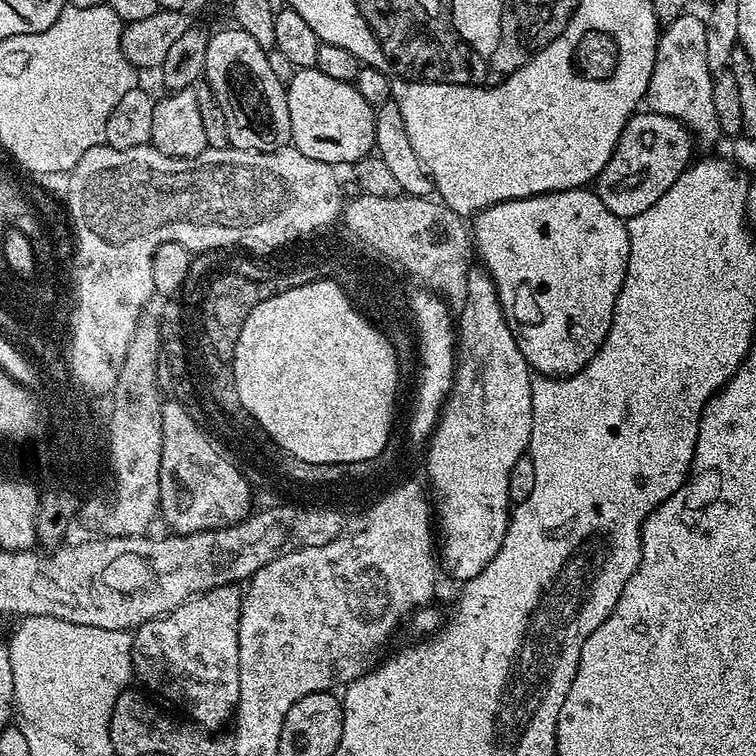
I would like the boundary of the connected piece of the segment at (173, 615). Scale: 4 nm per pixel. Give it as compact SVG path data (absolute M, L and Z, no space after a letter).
M227 584L182 602L165 616L155 616L132 632L132 666L135 679L148 688L161 688L166 695L180 696L187 719L205 730L220 730L233 719L240 697L240 659L238 658L238 622L244 601L241 589Z

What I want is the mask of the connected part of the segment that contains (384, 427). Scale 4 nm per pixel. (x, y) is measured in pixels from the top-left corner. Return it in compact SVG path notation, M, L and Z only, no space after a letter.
M315 284L309 288L300 287L297 292L290 292L287 295L282 293L270 296L268 300L262 300L260 304L254 306L241 328L241 334L238 335L231 365L236 370L244 403L259 416L260 420L266 422L264 426L280 440L281 444L284 444L283 448L290 448L297 455L307 457L307 460L359 462L362 458L374 459L390 444L388 435L392 432L392 411L396 408L396 387L400 384L400 364L396 361L396 352L392 345L391 339L376 335L376 331L368 327L357 312L352 312L352 307L336 288L329 284Z

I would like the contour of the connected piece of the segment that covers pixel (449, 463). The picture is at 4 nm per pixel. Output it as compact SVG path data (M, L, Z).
M472 266L468 269L466 278L466 306L458 313L458 335L455 337L455 380L448 392L447 400L444 401L439 420L436 423L435 432L431 435L431 440L426 445L428 452L428 476L432 479L431 491L436 491L434 500L434 516L438 521L438 536L444 539L438 548L438 556L442 561L442 568L449 572L457 582L463 582L470 578L478 578L486 566L498 554L502 546L502 538L506 538L508 521L510 519L510 501L508 491L510 490L510 470L514 470L514 462L518 462L520 456L528 451L530 434L532 433L532 378L526 358L522 358L522 350L518 350L518 342L514 342L514 334L504 317L504 311L500 305L500 295L496 293L496 283L493 282L489 272L484 271L483 267Z

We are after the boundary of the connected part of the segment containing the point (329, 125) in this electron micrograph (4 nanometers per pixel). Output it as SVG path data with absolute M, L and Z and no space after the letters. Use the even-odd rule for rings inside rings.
M301 68L292 81L286 85L288 94L288 109L290 110L291 147L297 148L306 158L314 158L323 164L339 166L339 164L355 165L356 161L368 156L376 147L374 142L374 122L376 114L355 83L339 81L315 68Z

